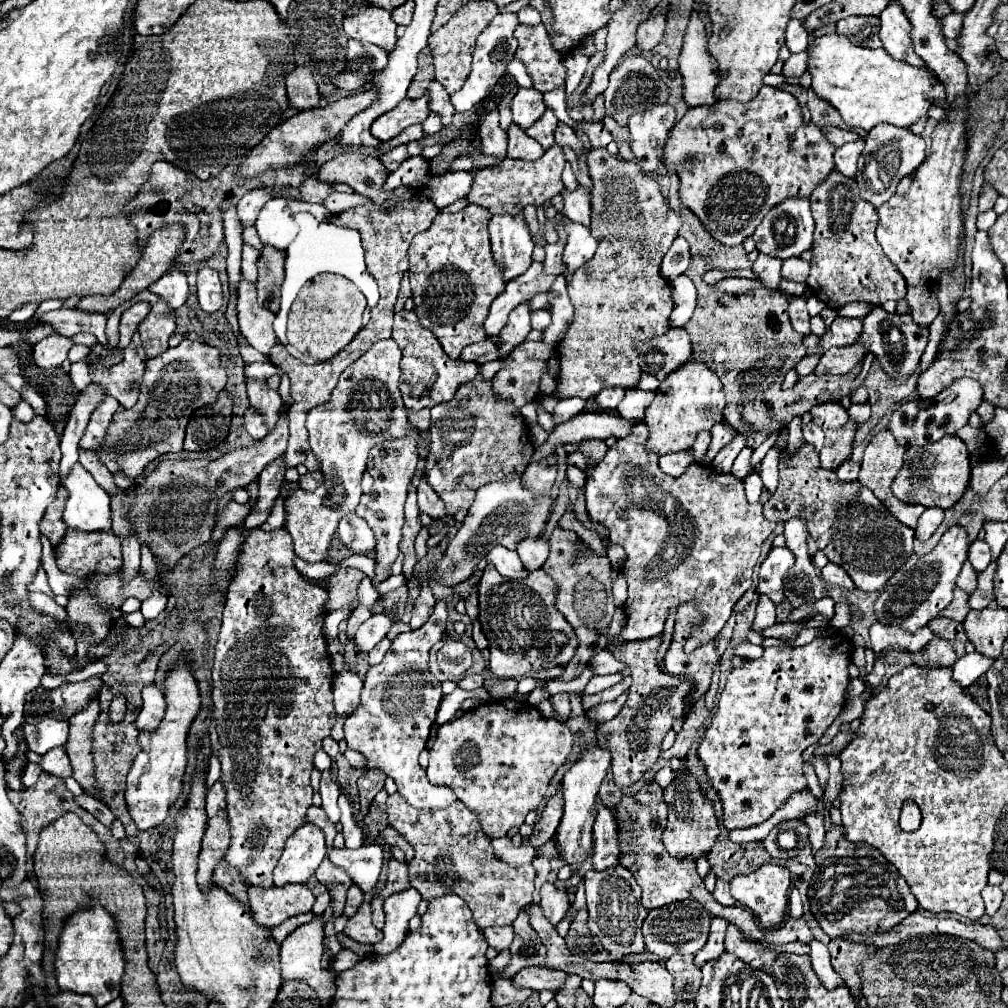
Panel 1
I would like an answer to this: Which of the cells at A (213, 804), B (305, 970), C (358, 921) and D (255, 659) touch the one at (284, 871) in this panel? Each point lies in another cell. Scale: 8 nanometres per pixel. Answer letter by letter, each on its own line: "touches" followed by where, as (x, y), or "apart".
A: apart
B: apart
C: apart
D: touches (282, 851)

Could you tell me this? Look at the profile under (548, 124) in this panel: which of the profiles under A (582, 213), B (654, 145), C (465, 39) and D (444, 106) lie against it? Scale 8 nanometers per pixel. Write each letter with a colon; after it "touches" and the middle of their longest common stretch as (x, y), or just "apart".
A: apart
B: apart
C: apart
D: apart

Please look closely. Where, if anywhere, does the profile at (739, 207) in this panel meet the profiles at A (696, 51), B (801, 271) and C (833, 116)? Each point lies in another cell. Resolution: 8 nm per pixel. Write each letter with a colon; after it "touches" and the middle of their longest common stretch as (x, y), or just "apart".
A: touches (703, 105)
B: apart
C: touches (815, 125)

